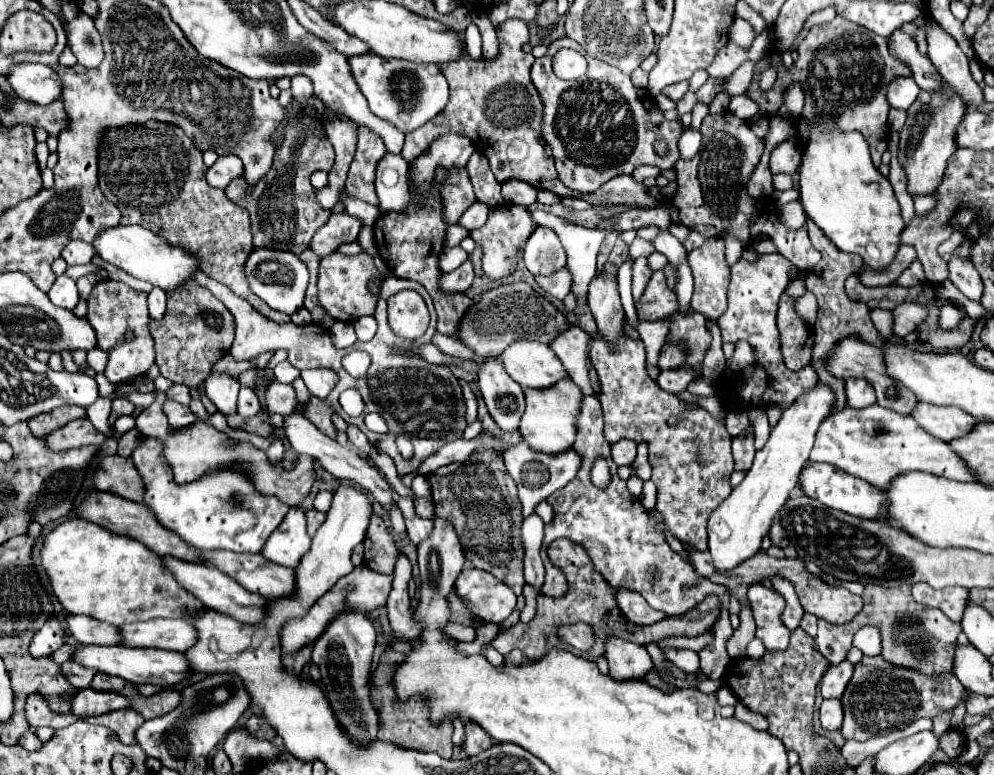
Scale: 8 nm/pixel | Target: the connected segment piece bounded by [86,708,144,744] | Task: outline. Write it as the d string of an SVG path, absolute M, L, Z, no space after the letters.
M132 708L108 712L108 714L102 714L96 718L86 718L86 720L92 724L108 726L110 730L114 730L118 734L122 744L136 744L136 728L140 728L140 724L144 722L144 718Z

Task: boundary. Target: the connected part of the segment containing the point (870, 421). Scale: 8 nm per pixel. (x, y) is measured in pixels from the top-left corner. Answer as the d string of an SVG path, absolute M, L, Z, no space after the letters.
M878 404L860 410L844 406L842 410L830 414L820 424L810 460L828 462L880 490L884 490L894 476L910 470L922 470L960 482L978 482L964 462L952 452L952 448L946 446L946 442L928 436L910 416L902 416Z

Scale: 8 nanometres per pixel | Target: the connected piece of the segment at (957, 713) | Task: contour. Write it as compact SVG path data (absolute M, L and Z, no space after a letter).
M960 702L960 704L954 708L954 712L952 712L952 728L954 728L954 730L958 730L958 732L964 730L964 716L966 716L966 710L964 710L964 704Z

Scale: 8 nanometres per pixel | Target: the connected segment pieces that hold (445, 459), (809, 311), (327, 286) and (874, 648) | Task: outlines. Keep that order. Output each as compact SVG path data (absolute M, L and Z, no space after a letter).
M478 434L472 440L450 442L444 448L440 448L436 454L432 454L424 462L420 462L420 466L416 468L416 474L426 476L426 474L432 474L440 466L446 466L452 462L464 462L472 456L472 452L476 452L480 448L490 448L496 442L500 442L500 438L492 438L492 434Z
M806 292L804 296L800 296L798 300L796 300L796 310L798 310L798 314L812 326L814 324L814 320L816 320L816 296L812 294L812 292Z
M334 252L332 256L326 256L320 262L318 302L326 314L330 314L334 320L340 320L340 322L354 322L356 318L374 314L378 298L368 292L368 282L370 282L370 276L378 276L378 270L370 268L370 264L374 264L374 262L364 252L360 252L356 256Z
M864 626L856 632L854 636L854 646L860 648L866 656L876 656L880 654L880 646L882 646L882 638L880 638L880 630L878 626Z

